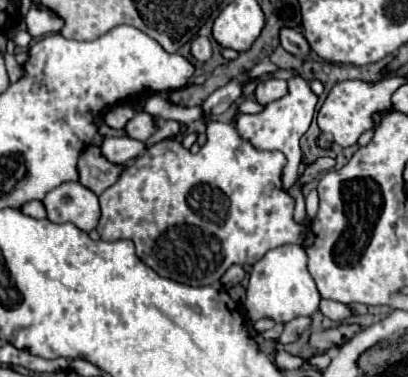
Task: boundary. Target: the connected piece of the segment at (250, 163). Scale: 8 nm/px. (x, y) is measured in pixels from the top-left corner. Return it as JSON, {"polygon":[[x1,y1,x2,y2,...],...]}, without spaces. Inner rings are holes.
{"polygon":[[156,93,152,97,148,97,146,101,146,107,144,111,152,116,157,116,161,120,175,120,180,124,188,125,189,122,204,120,207,122,207,141,206,145,196,153,192,155,188,149,184,149,180,143,156,143,152,145,144,155,136,157,136,161,122,173,122,177,112,185,108,187,102,195,100,195,100,207,102,207,102,215,100,215,100,221,98,221,98,227,96,231,100,233,100,239,104,241,118,241,118,239,130,239,134,241,136,245,136,255,150,267,154,269,158,275,166,277,166,279,174,279,178,283,184,283,184,285,214,285,220,281,220,277,226,273,226,269,230,265,254,265,258,259,262,259,262,255,274,247,280,247,280,245,288,245,288,243,294,243,294,245,302,245,302,239,306,237,306,227,296,223,292,213,294,213,294,199,282,189,282,181,280,181,280,175,282,175,282,169,286,165,286,155,282,155,282,151,256,151,248,141,242,141,236,133,236,129,230,125,230,123,218,123,213,119,207,118,200,106,195,107,182,107,182,105,176,105,170,101,168,93],[174,145,180,145,178,151,174,151,172,147]]}

